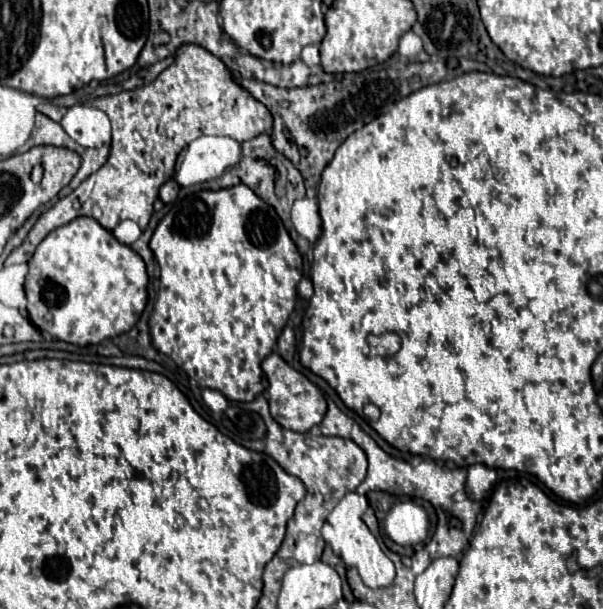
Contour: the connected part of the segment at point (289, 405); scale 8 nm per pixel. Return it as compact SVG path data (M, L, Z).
M277 352L269 354L263 362L261 362L263 372L269 378L269 406L271 406L271 416L287 430L295 430L295 432L309 432L313 426L321 424L327 404L325 398L321 394L321 390L301 372L297 372L295 368L291 368Z

